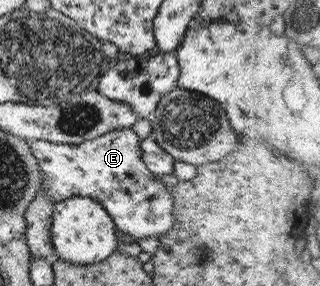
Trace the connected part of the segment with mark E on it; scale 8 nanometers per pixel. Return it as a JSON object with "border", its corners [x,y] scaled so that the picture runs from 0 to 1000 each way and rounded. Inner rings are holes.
{"border":[[[400,444],[238,503],[175,503],[138,486],[88,500],[131,608],[131,650],[147,657],[163,706],[219,689],[288,692],[325,724],[359,804],[413,829],[425,850],[434,832],[494,832],[544,790],[538,689],[444,566],[434,490]]]}

